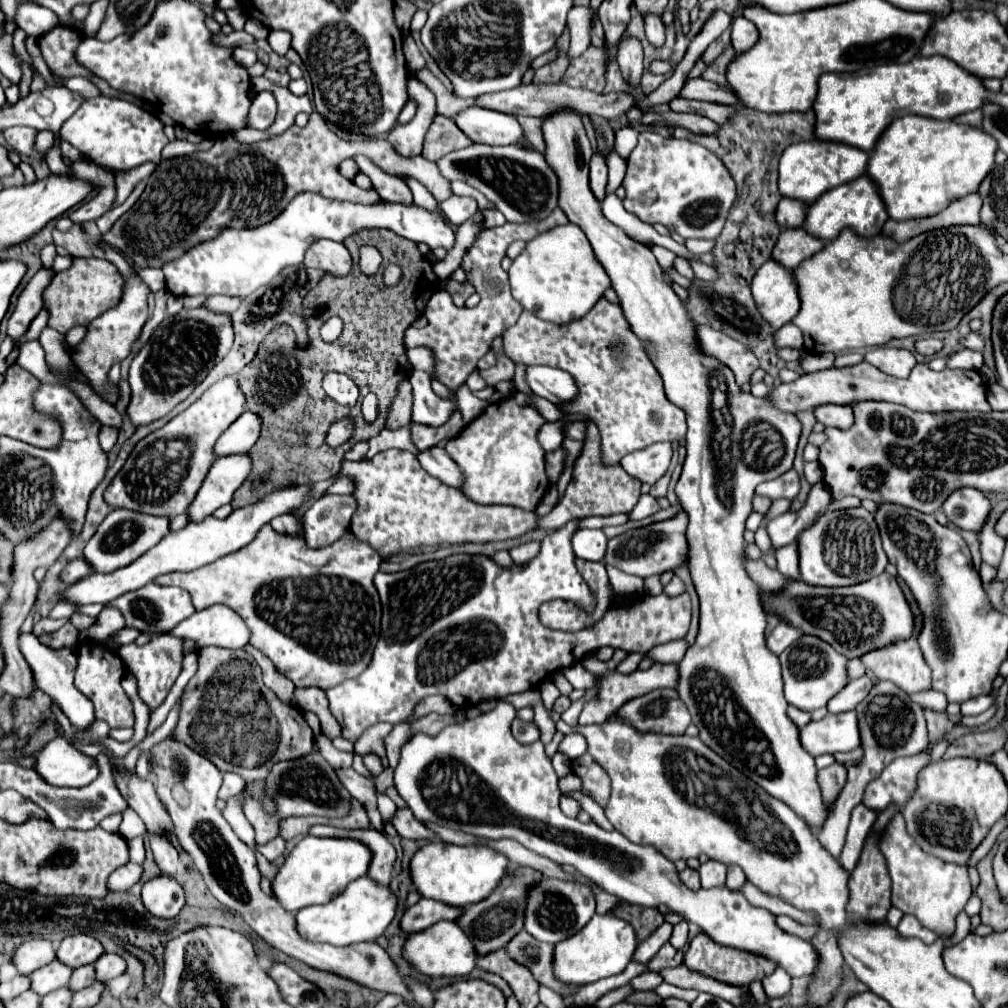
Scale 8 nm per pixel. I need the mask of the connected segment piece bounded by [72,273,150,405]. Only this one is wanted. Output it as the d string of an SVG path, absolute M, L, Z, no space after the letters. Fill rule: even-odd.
M132 273L128 279L124 279L124 287L122 287L122 297L120 303L116 305L116 309L108 309L106 313L102 313L100 317L96 317L90 325L88 325L88 335L84 337L84 341L74 347L72 359L76 359L76 365L80 365L82 373L90 381L90 387L94 389L94 393L98 393L104 401L108 403L116 403L120 397L120 389L118 386L112 385L108 379L108 372L114 361L122 361L124 355L130 353L132 343L138 339L146 319L148 319L148 285L138 277L138 273Z

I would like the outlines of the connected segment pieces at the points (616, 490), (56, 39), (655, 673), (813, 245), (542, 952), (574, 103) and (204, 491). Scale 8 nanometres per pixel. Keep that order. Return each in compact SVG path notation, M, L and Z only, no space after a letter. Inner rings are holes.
M586 423L586 441L582 457L574 465L574 477L560 499L560 503L544 517L540 517L540 527L546 529L560 529L564 523L572 519L584 519L584 517L608 517L616 513L630 513L640 497L640 481L632 479L620 465L616 467L604 467L600 463L600 431L594 423Z
M56 25L54 29L50 29L48 33L44 33L38 39L42 57L56 75L60 75L60 77L74 77L74 75L88 77L88 75L92 75L82 65L78 65L74 59L74 51L76 51L80 39L82 39L80 31L62 27L62 25Z
M616 649L612 658L609 661L601 662L594 655L590 656L590 659L583 661L584 669L594 673L594 675L602 675L602 683L600 683L600 691L594 699L586 701L584 703L584 709L580 713L580 725L592 725L592 723L604 723L608 717L612 717L626 701L634 699L634 697L640 697L640 695L646 695L654 689L658 689L662 685L662 681L674 681L670 683L670 687L676 687L676 675L678 675L678 669L676 665L664 665L664 663L654 663L648 671L634 671L630 675L622 675L622 673L616 673L616 667L619 662L626 657L624 651Z
M804 227L800 229L788 229L780 233L780 239L772 251L772 259L782 263L788 269L796 269L804 259L816 255L824 243L820 239L812 239L812 235L804 233Z
M520 931L506 945L506 949L516 963L526 965L542 985L554 989L556 993L566 997L566 995L574 995L580 989L574 983L560 983L560 979L556 979L556 975L552 975L552 945L536 941L526 931Z
M528 83L528 85L518 85L510 91L500 91L500 93L488 93L488 95L480 95L476 99L478 107L484 109L494 109L500 113L508 113L508 115L526 115L526 117L546 117L552 115L556 111L576 111L576 113L588 113L588 115L600 115L606 119L612 117L620 117L624 115L632 105L634 99L628 93L610 93L610 95L600 95L594 91L586 91L586 89L574 89L568 87L566 83Z
M248 453L218 457L188 509L190 521L202 521L218 507L228 505L232 501L234 491L246 481L250 471L252 461Z

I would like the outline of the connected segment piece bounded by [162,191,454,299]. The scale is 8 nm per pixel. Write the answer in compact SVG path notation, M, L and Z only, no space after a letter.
M298 193L292 203L284 209L282 215L254 229L224 229L218 237L196 245L192 251L182 255L176 261L170 261L162 267L166 275L166 287L172 295L232 295L244 299L262 285L268 285L284 267L300 265L306 249L318 239L344 241L360 229L388 229L396 235L428 243L432 249L454 245L454 231L446 223L440 211L428 211L416 203L390 203L378 201L372 205L336 201L322 197L318 193Z

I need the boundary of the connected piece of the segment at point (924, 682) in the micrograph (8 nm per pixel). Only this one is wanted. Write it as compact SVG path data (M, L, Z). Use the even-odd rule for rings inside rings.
M916 637L898 641L890 647L870 651L862 657L862 663L880 679L892 681L908 695L930 691L930 667L924 663Z

